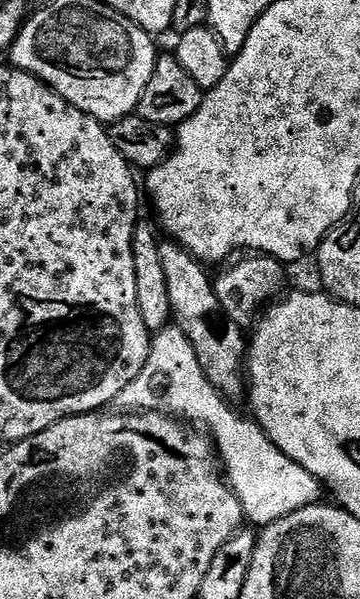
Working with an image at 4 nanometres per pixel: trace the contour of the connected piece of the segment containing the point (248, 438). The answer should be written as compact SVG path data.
M174 325L163 327L162 330L152 335L152 348L146 357L146 365L142 365L142 373L122 389L118 400L119 406L124 409L139 409L140 411L159 411L162 415L169 417L183 417L189 424L199 425L210 436L213 443L216 444L216 454L222 464L223 474L226 476L226 482L232 491L238 497L238 501L244 510L244 518L249 524L263 529L268 527L274 521L294 513L299 507L309 507L311 503L321 502L322 488L320 482L298 461L290 461L270 437L251 418L239 415L235 411L233 404L220 394L214 385L202 373L202 365L198 365L198 353L194 353L194 345L186 341L186 333Z

